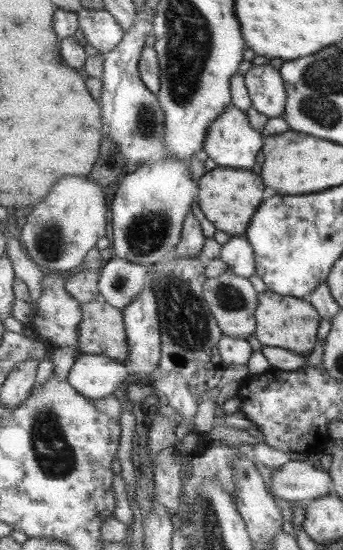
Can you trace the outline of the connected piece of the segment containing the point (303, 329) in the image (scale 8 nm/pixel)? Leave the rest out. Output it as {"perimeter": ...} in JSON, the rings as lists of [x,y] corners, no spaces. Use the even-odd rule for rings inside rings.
{"perimeter":[[[265,289],[259,293],[256,312],[257,330],[255,337],[263,346],[289,349],[298,355],[308,355],[318,345],[318,327],[322,317],[319,311],[307,300],[296,296],[280,295],[275,291]]]}

